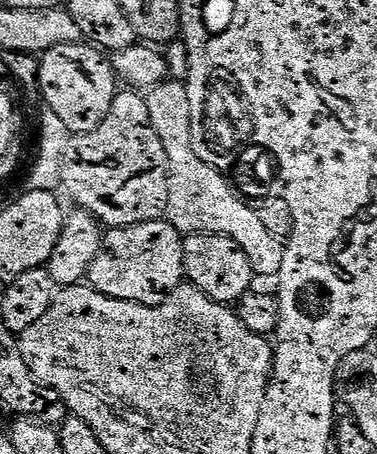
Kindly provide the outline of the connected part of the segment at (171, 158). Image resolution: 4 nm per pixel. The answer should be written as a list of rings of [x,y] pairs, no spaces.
[[[166,78],[162,84],[148,89],[145,101],[147,114],[151,114],[151,126],[155,134],[159,134],[163,150],[167,150],[169,174],[165,218],[169,224],[185,236],[196,235],[199,232],[211,233],[231,238],[231,242],[239,242],[243,254],[251,258],[254,273],[258,277],[275,278],[279,274],[279,266],[283,266],[286,241],[271,238],[271,234],[267,234],[266,228],[259,223],[256,207],[246,203],[226,177],[224,179],[211,165],[205,164],[205,156],[195,154],[191,146],[195,104],[191,99],[190,89],[180,80]]]

